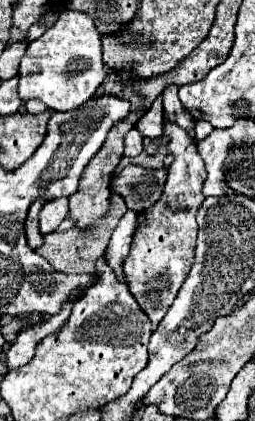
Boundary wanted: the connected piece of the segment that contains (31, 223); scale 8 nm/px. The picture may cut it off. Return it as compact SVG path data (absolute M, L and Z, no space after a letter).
M44 199L34 201L32 207L30 207L30 211L28 211L28 219L26 219L26 237L28 237L28 245L30 245L34 251L44 243L42 233L40 233L40 229L38 229L38 213L40 213L42 205L44 205Z

